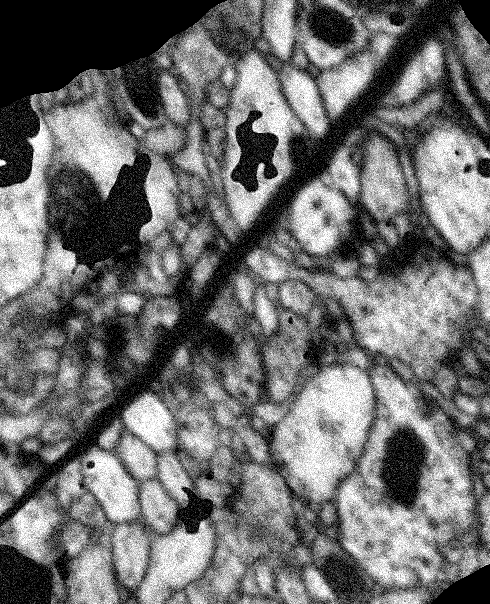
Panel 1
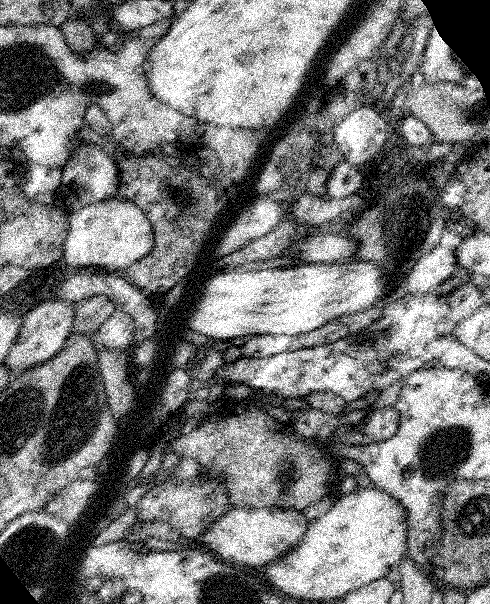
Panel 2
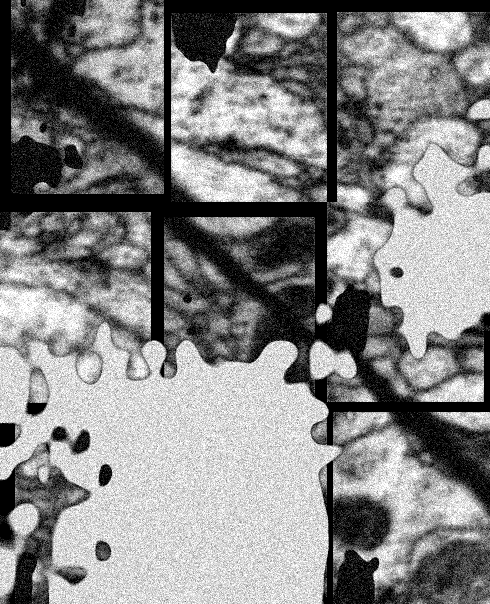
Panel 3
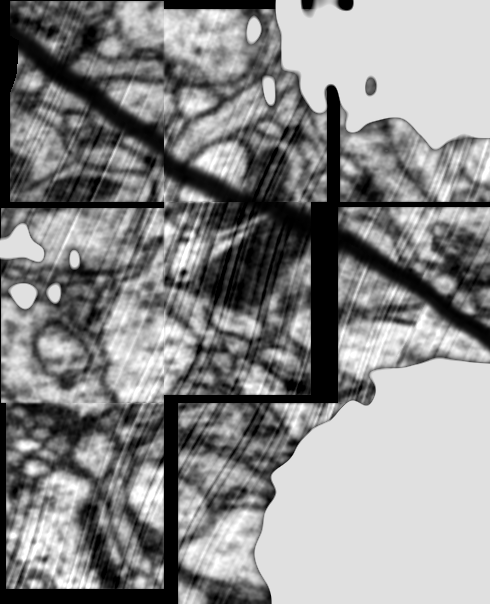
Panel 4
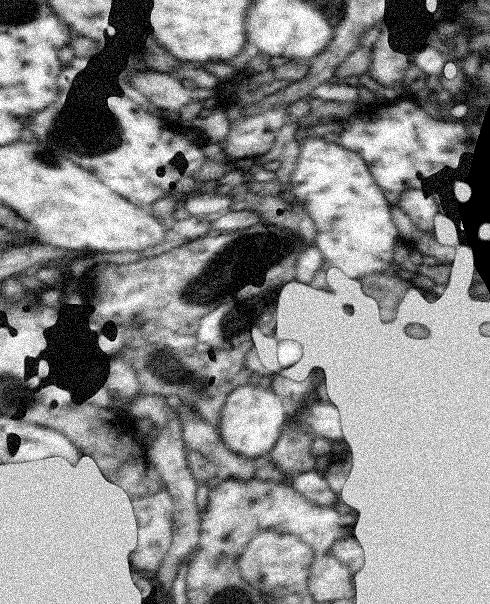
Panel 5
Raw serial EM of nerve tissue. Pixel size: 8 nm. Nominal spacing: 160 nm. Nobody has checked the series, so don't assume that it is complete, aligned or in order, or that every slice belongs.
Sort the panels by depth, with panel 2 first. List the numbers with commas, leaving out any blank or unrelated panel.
2, 3, 4, 5, 1

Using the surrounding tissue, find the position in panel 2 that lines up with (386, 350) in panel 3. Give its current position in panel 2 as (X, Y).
(97, 297)

